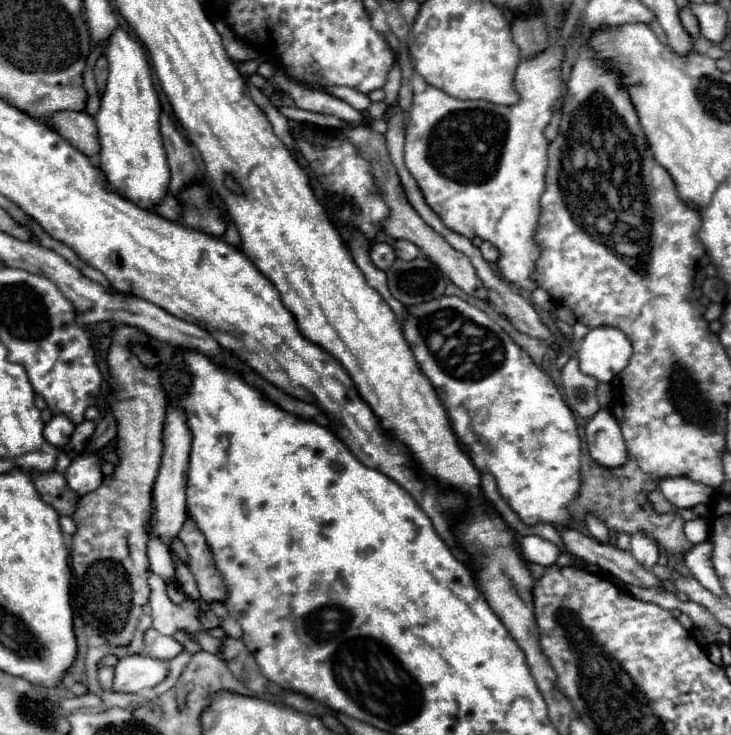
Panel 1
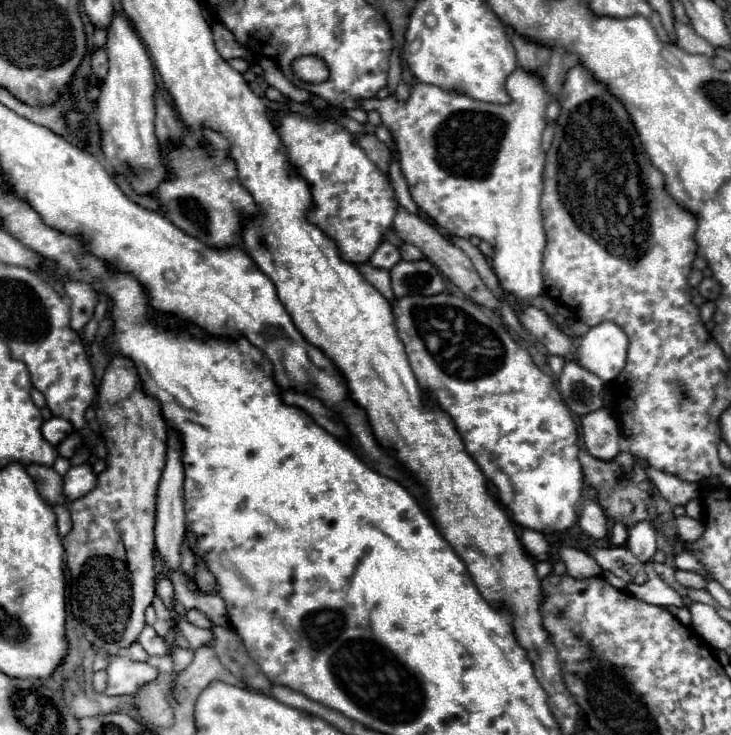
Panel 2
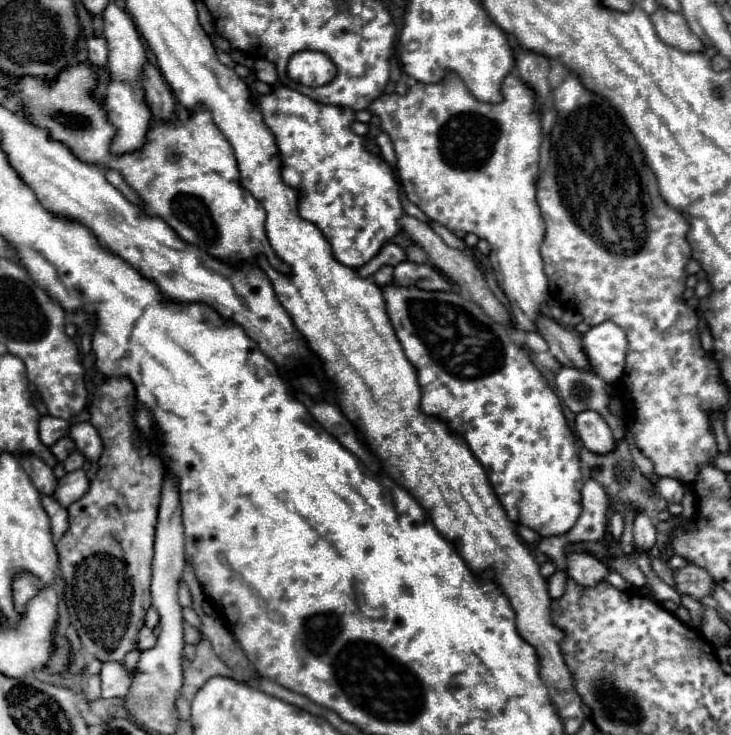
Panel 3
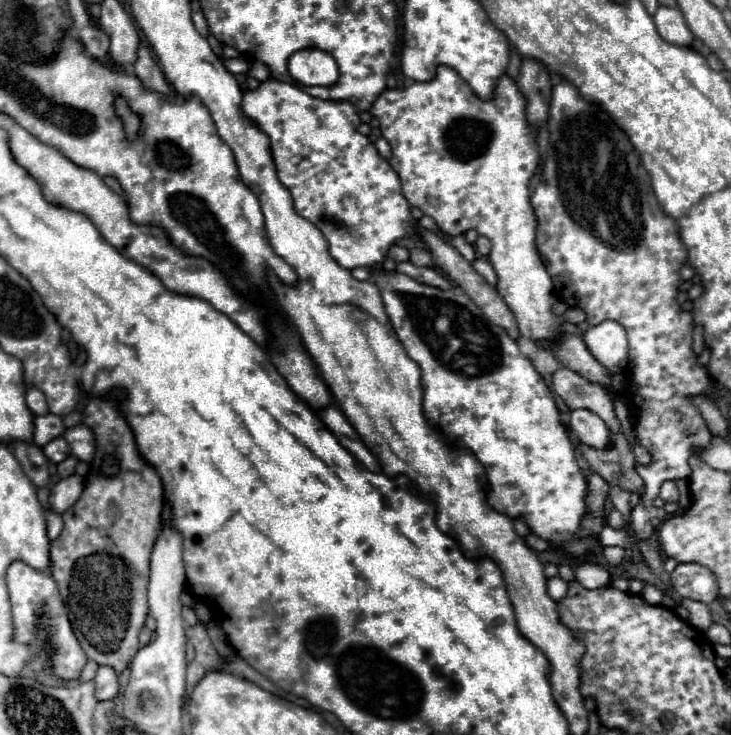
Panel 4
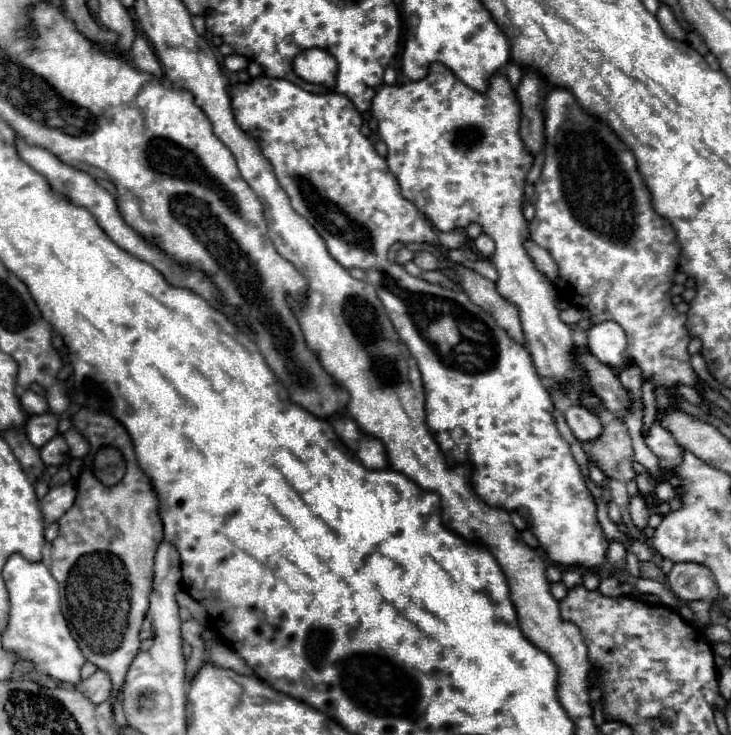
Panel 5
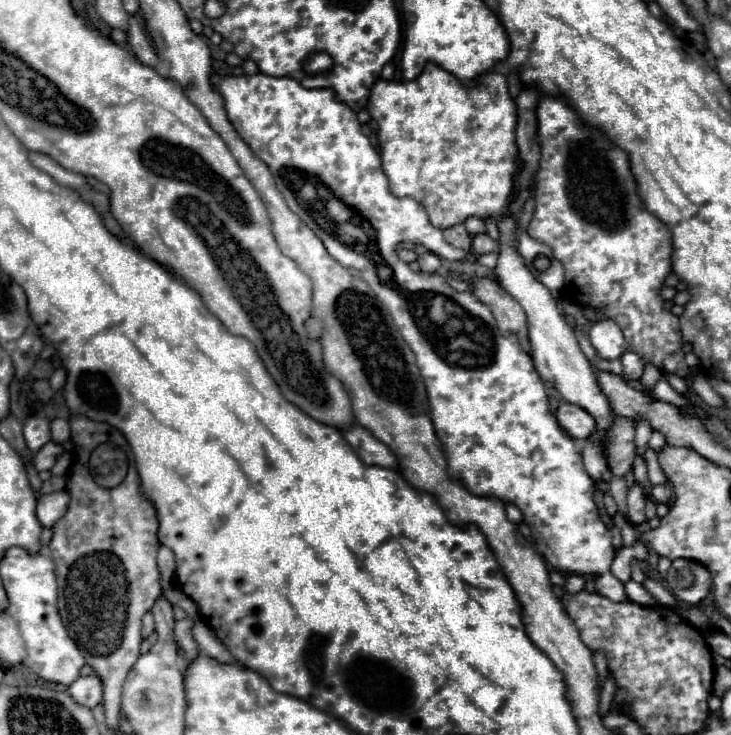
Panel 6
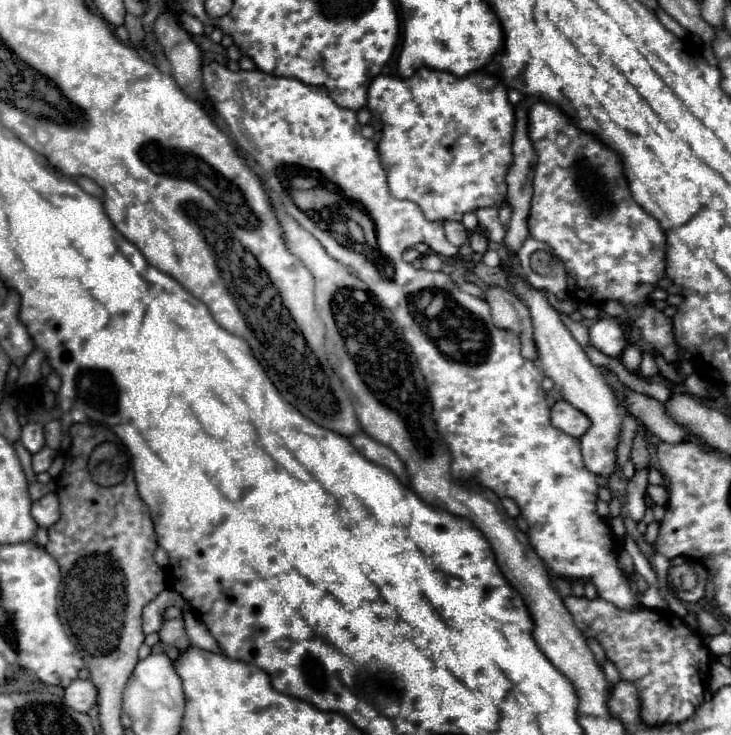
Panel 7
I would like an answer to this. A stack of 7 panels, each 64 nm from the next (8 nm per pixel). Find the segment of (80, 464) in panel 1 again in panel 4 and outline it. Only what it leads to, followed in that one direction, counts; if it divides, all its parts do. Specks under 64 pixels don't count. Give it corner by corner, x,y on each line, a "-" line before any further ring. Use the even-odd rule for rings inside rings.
72,474
68,478
62,478
50,490
50,506
52,506
52,510
62,514
64,510
68,510
80,498
82,490
84,490
84,478
82,476

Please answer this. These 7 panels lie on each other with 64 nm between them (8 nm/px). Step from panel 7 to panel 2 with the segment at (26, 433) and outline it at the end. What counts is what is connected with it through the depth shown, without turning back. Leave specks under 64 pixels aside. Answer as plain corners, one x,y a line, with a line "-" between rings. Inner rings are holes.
50,418
50,420
44,422
44,426
42,426
42,434
44,434
44,438
46,438
52,446
60,444
60,440
64,440
66,436
70,436
72,432
74,432
74,426
72,426
68,420
64,420
64,418

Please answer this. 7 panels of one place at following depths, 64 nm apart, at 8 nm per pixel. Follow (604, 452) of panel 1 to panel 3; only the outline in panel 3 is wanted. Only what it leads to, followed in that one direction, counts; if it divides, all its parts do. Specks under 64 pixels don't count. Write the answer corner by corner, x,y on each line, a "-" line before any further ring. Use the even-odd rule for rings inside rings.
592,410
580,412
576,416
576,430
578,430
582,444
590,452
604,454
604,452
612,452
612,448
616,448
612,430
598,412
592,412

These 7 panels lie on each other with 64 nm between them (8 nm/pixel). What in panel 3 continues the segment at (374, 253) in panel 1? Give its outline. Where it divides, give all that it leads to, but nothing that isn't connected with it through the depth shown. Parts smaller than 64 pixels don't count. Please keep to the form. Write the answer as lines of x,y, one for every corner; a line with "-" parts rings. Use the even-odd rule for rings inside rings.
388,242
388,244
384,244
384,248
382,248
366,266
362,266
362,268
358,270
358,274
364,276
364,278
368,278
368,276
372,276
378,268
382,268
382,266
396,266
396,264
400,264
400,262
404,262
404,260
406,260
404,250
402,250
400,246

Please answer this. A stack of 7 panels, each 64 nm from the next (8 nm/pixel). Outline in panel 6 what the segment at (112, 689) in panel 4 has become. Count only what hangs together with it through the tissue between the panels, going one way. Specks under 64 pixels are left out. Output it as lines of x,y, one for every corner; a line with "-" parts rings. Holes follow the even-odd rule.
86,676
86,678
78,678
70,688
68,688
70,696
78,702
84,704
88,708
94,708
102,702
102,684
98,676

